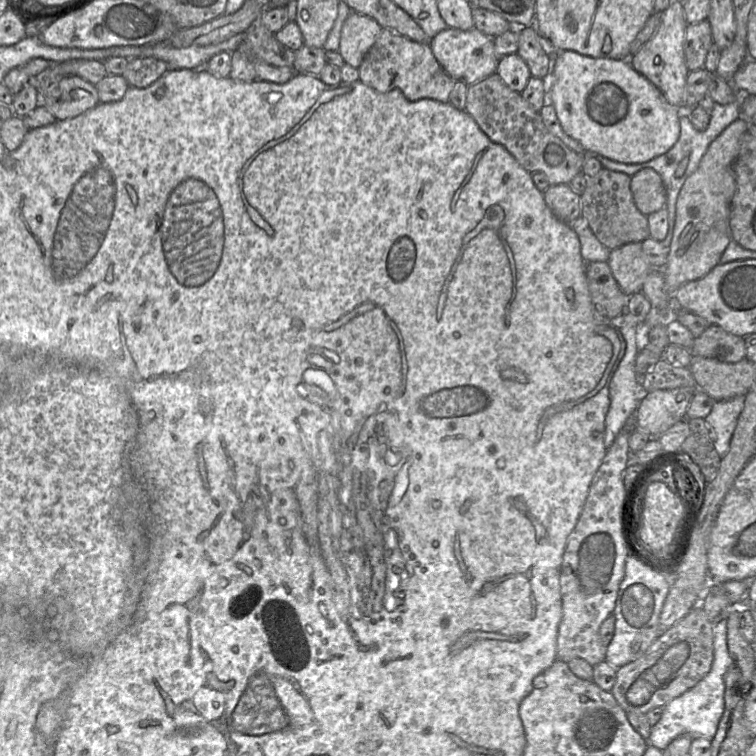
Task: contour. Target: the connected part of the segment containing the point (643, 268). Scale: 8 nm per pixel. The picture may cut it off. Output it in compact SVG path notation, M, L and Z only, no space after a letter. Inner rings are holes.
M642 242L625 244L611 250L607 263L619 287L628 296L642 291L644 281L652 270L661 270L652 268L652 266L645 260L642 252Z

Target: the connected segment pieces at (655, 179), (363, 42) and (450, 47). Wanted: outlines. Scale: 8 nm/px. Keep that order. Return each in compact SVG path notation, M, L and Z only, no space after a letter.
M645 168L631 176L633 199L638 210L649 215L666 206L666 189L663 179L652 168Z
M352 11L341 29L339 53L345 63L358 68L382 31L378 22Z
M448 27L431 38L429 45L443 70L455 82L461 81L468 86L494 74L501 58L495 54L493 38L475 27L465 31Z

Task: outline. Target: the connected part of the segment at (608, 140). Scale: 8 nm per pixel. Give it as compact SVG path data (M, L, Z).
M558 51L551 72L542 79L548 80L547 101L554 106L564 132L580 142L586 153L640 164L666 153L679 139L683 108L671 105L652 82L632 67L629 59L593 58L575 51Z

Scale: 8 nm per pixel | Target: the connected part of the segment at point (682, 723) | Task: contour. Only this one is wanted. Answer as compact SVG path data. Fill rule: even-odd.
M723 619L714 625L713 638L714 658L710 671L693 688L664 706L660 720L651 727L648 745L663 751L680 735L689 735L692 739L713 740L725 708L725 674L731 665L727 644L727 619Z

